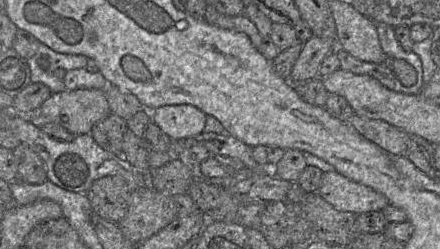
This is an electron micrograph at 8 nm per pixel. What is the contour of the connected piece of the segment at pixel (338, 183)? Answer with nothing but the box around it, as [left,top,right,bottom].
[317,171,389,215]

